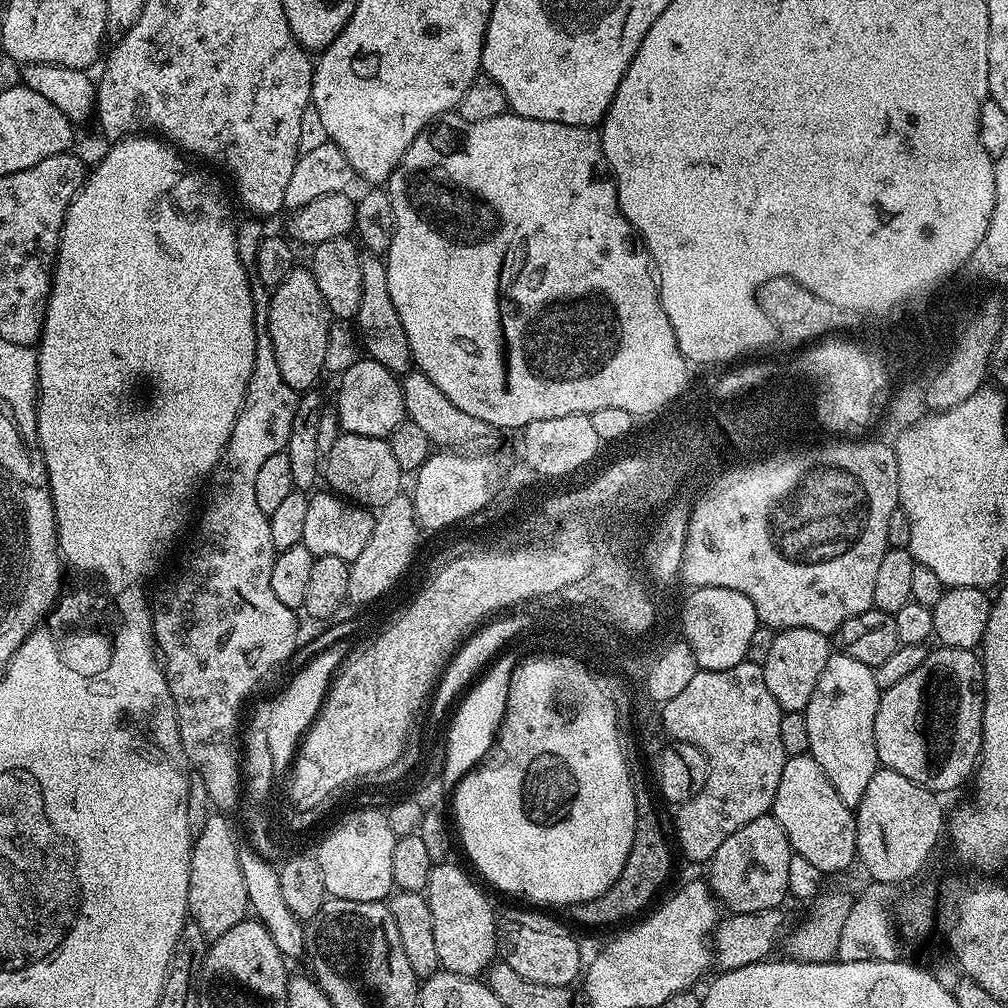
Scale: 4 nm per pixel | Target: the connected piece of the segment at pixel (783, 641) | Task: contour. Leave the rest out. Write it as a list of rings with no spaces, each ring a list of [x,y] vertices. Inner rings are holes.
[[[785,628],[776,632],[770,654],[762,667],[766,686],[770,694],[774,694],[774,702],[778,702],[781,712],[804,711],[804,707],[810,702],[810,694],[814,694],[814,686],[818,686],[818,678],[822,678],[822,670],[826,670],[826,662],[833,652],[829,637],[818,630]]]

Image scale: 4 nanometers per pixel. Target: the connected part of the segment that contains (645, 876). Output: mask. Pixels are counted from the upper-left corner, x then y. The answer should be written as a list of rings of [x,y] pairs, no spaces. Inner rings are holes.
[[[636,770],[636,780],[632,785],[636,799],[636,829],[630,850],[632,860],[626,858],[622,866],[622,874],[618,874],[614,883],[598,898],[581,904],[573,904],[570,908],[573,918],[588,928],[604,928],[607,924],[616,924],[619,920],[642,911],[655,898],[656,891],[667,882],[668,875],[672,872],[673,845],[670,843],[669,833],[667,836],[660,829],[660,816],[656,813],[655,802],[652,801],[653,789],[650,787],[649,777],[643,771]],[[648,784],[650,789],[648,789]],[[668,840],[670,845],[668,845]]]

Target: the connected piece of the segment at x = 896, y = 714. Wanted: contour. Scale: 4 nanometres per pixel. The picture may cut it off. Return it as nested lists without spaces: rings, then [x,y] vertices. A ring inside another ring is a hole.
[[[945,648],[929,651],[926,662],[918,670],[906,674],[902,682],[883,689],[878,714],[874,718],[874,746],[881,765],[903,774],[934,793],[952,792],[964,779],[977,771],[982,746],[984,721],[984,665],[971,648]]]

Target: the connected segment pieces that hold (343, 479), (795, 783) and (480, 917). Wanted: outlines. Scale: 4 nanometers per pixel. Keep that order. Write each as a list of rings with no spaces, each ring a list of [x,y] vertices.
[[[341,433],[334,447],[324,458],[323,477],[329,489],[355,503],[368,508],[384,507],[386,502],[401,493],[400,484],[404,473],[390,451],[387,439],[383,437],[350,435]]]
[[[811,754],[789,756],[782,766],[782,782],[778,782],[778,794],[774,794],[771,815],[786,830],[793,853],[807,858],[825,874],[844,872],[857,863],[856,818],[853,809],[838,798],[838,790],[826,778],[822,766]]]
[[[433,863],[426,889],[434,917],[434,943],[443,971],[476,978],[487,973],[498,956],[496,912],[487,894],[458,865],[448,863]]]

